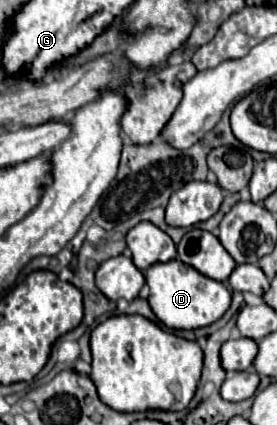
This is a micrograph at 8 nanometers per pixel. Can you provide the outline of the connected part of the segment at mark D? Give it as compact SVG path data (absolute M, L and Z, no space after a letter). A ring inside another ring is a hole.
M179 259L167 263L155 263L145 271L145 281L151 289L149 305L157 319L169 329L199 329L215 323L231 305L231 291L197 269L181 263Z

